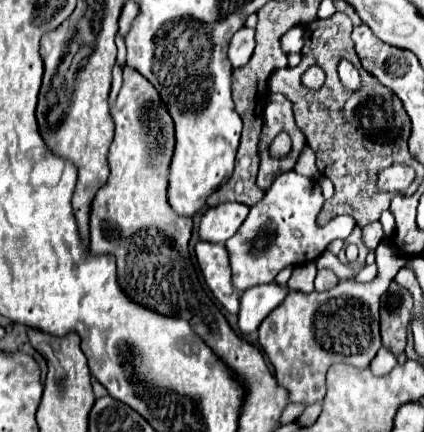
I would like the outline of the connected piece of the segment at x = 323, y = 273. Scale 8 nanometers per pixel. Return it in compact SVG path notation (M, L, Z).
M319 270L317 278L315 278L315 290L319 290L319 292L321 290L329 290L337 282L339 282L339 278L337 278L337 274L333 270Z

